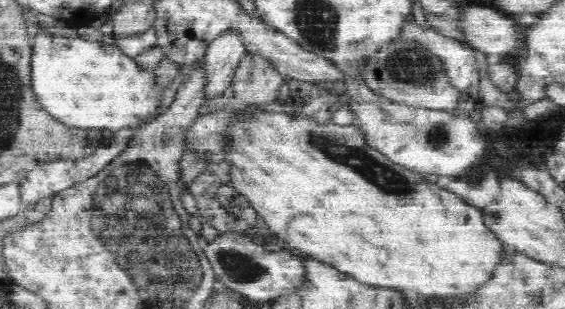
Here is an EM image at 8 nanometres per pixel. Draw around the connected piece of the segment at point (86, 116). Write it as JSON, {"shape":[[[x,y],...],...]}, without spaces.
{"shape":[[[40,31],[31,41],[32,82],[38,100],[52,116],[59,118],[71,128],[112,131],[137,129],[151,122],[163,110],[165,87],[159,81],[155,69],[143,67],[136,57],[124,53],[113,42],[89,41],[75,36],[51,34]]]}

